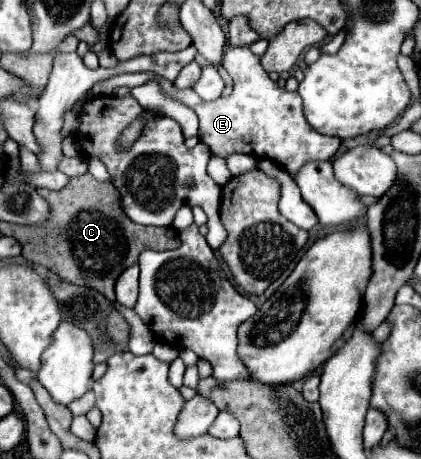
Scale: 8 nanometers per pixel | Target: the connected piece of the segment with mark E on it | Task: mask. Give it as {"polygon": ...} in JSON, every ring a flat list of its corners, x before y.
{"polygon":[[228,49,224,55,224,67,234,79,234,91,230,97,220,97,212,103,202,101,200,97,194,97,194,89,176,89,170,81,162,79,156,73,126,73,126,75,116,75,104,81,98,81,92,87,92,93,98,95,110,95,116,87,126,85,126,87,136,87,146,83,148,79,158,79,160,87,174,99,182,101,200,119,200,141,210,147,210,153,216,157,230,157,234,153,244,153,244,155,254,155,256,159,270,159,272,163,278,163,284,171,290,175,296,175,302,165,308,161,330,161,338,147,340,139,338,137,326,137,322,133,316,133,308,121,304,119,302,113,302,97,298,91,286,91,278,89,278,83,268,77,264,67,260,65,258,57,246,49]]}

